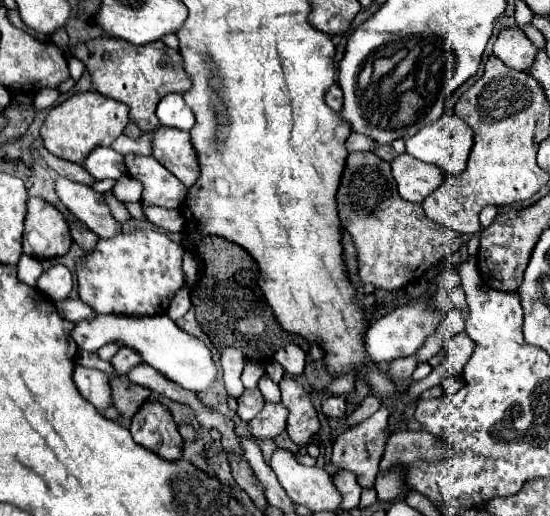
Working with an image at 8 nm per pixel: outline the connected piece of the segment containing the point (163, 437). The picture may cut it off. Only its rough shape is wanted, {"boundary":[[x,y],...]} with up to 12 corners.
{"boundary":[[148,400],[130,434],[164,460],[182,458],[182,436],[170,412]]}

